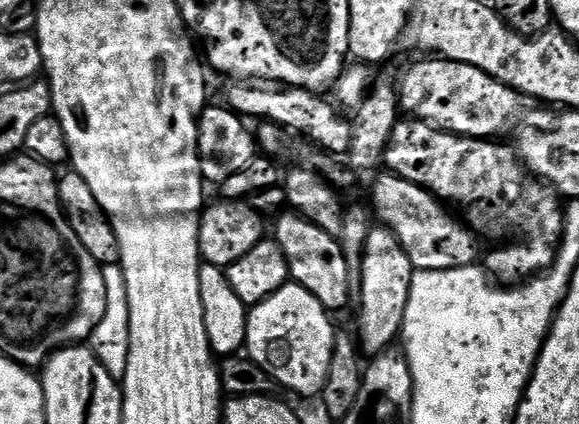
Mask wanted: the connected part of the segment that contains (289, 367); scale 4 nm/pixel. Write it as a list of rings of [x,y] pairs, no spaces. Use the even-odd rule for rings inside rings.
[[[292,282],[284,284],[278,292],[271,294],[263,302],[254,304],[249,308],[249,321],[247,322],[247,334],[245,335],[245,348],[247,349],[248,359],[261,367],[262,370],[269,375],[274,385],[281,387],[282,384],[283,387],[290,388],[291,391],[298,392],[301,396],[313,396],[313,398],[320,397],[322,390],[325,388],[325,383],[327,382],[327,370],[331,370],[331,354],[333,353],[335,327],[333,328],[333,324],[329,319],[331,319],[330,313],[303,286],[299,286]]]

